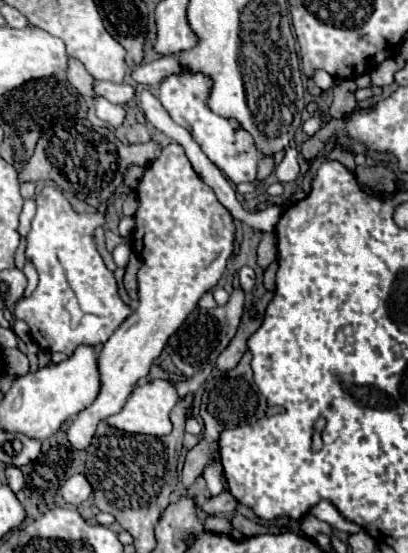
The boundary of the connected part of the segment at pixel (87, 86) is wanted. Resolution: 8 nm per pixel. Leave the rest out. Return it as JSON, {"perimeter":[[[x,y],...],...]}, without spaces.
{"perimeter":[[[70,58],[70,60],[68,60],[66,74],[68,74],[68,82],[70,82],[84,98],[96,98],[94,78],[92,78],[90,72],[84,68],[84,64],[80,64],[78,60]]]}

